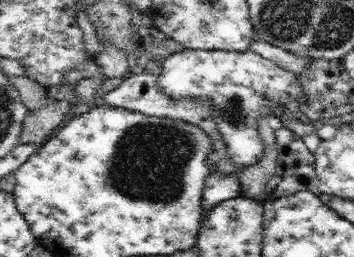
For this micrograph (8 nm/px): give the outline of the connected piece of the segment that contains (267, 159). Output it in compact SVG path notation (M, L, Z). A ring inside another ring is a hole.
M263 114L259 118L259 137L265 145L261 160L254 165L248 165L240 174L240 188L244 197L263 203L267 198L266 184L269 176L275 172L277 158L276 131L269 127L271 115Z

